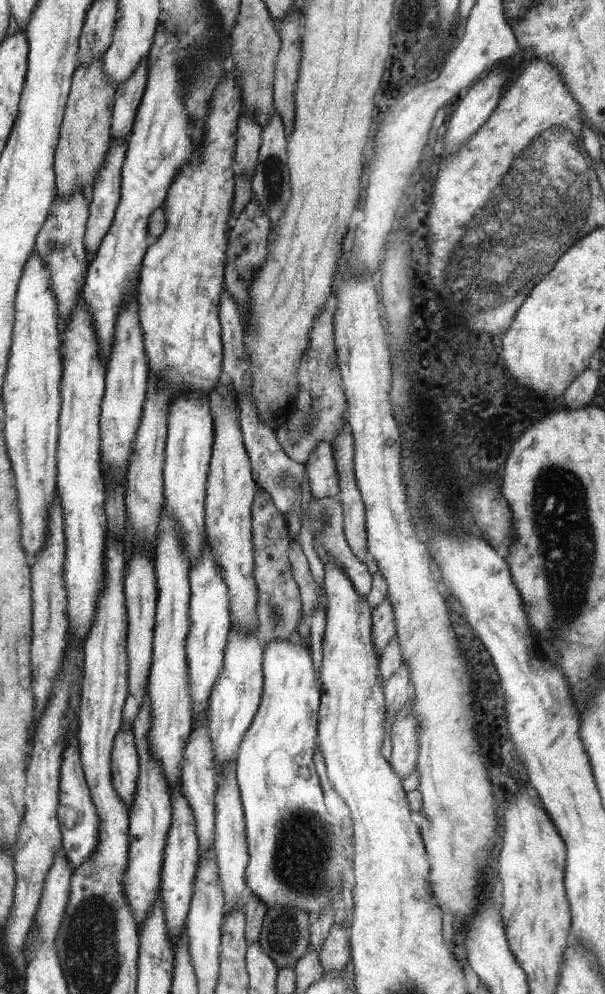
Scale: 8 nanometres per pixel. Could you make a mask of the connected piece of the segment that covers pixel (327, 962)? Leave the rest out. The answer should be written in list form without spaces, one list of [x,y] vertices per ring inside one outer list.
[[[334,922],[329,935],[323,942],[319,953],[319,959],[323,968],[323,974],[333,973],[338,975],[350,960],[350,945],[348,936],[342,926]]]

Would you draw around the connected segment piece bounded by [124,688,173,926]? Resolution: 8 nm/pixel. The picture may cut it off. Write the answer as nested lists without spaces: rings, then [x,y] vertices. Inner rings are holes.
[[[146,688],[146,694],[131,728],[136,737],[136,745],[140,754],[140,778],[138,778],[136,802],[129,810],[129,864],[128,871],[125,872],[124,886],[125,895],[129,898],[129,905],[133,909],[138,926],[146,924],[154,906],[158,904],[165,848],[173,822],[170,784],[167,783],[161,766],[151,753],[149,741],[151,718],[151,698]]]

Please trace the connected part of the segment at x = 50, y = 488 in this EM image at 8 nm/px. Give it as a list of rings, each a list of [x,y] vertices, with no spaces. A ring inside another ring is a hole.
[[[35,251],[32,258],[28,260],[24,274],[21,276],[20,286],[17,288],[17,298],[15,302],[16,314],[13,324],[13,344],[9,359],[8,372],[6,375],[6,388],[2,392],[2,402],[6,408],[6,416],[4,416],[4,436],[6,436],[6,446],[8,446],[8,456],[12,462],[12,472],[14,480],[16,480],[16,490],[19,492],[19,502],[22,509],[22,544],[26,544],[26,552],[32,552],[34,559],[48,546],[50,536],[50,520],[52,520],[53,504],[58,496],[57,490],[57,440],[58,440],[58,412],[60,412],[60,380],[64,380],[62,372],[63,362],[60,362],[60,334],[58,334],[58,303],[57,297],[54,296],[52,285],[50,284],[49,269]]]

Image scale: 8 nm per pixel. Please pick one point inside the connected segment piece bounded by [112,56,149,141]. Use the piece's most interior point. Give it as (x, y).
(129, 94)

